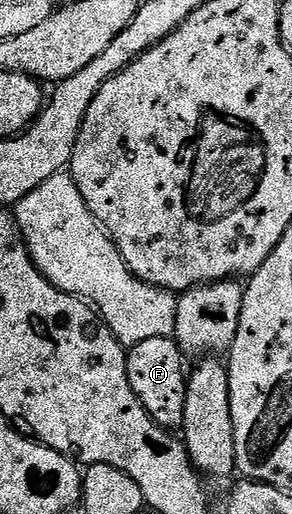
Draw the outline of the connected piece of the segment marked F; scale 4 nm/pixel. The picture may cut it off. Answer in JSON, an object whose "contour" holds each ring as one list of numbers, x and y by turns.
{"contour":[[173,337,149,338,146,342,138,342,138,346,127,349,128,361,126,374,130,378,130,390,142,402,142,406,163,428,180,430,184,426,184,411,186,410,186,357,184,352,176,345]]}

